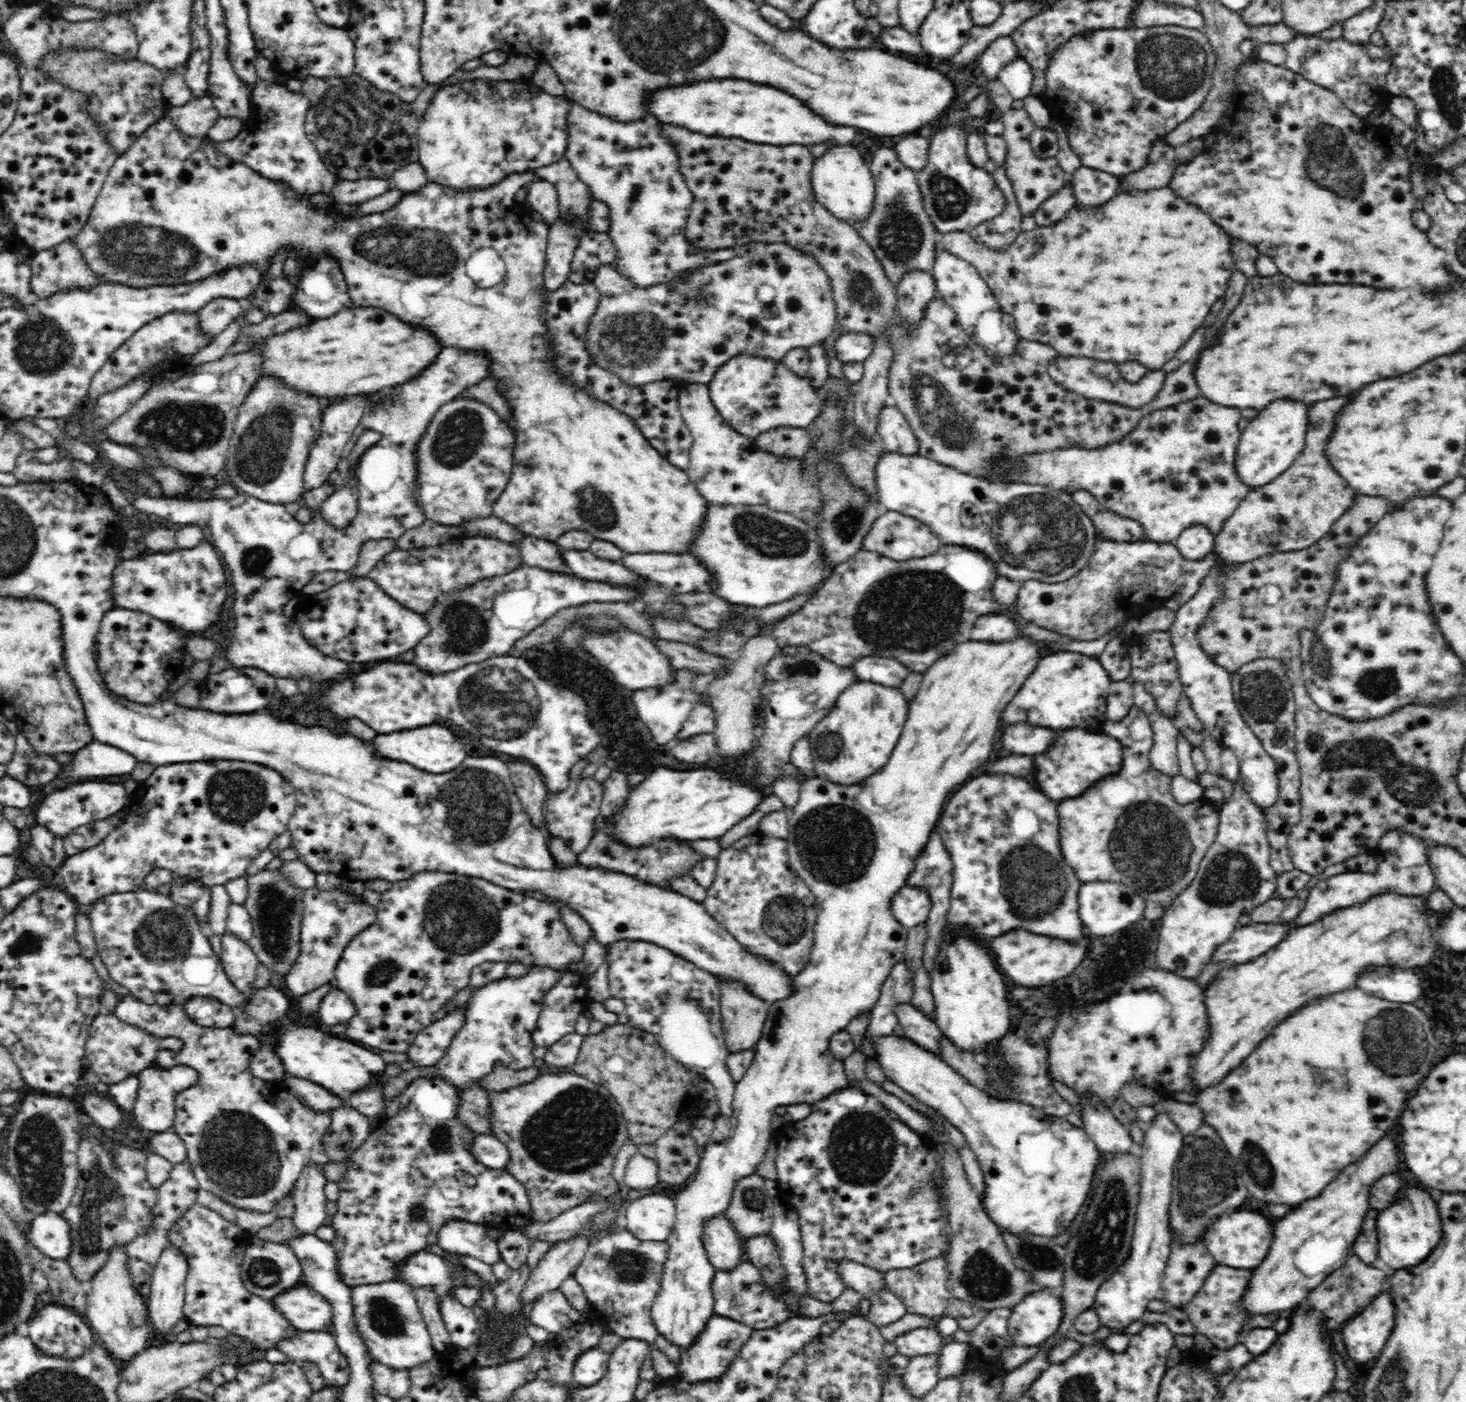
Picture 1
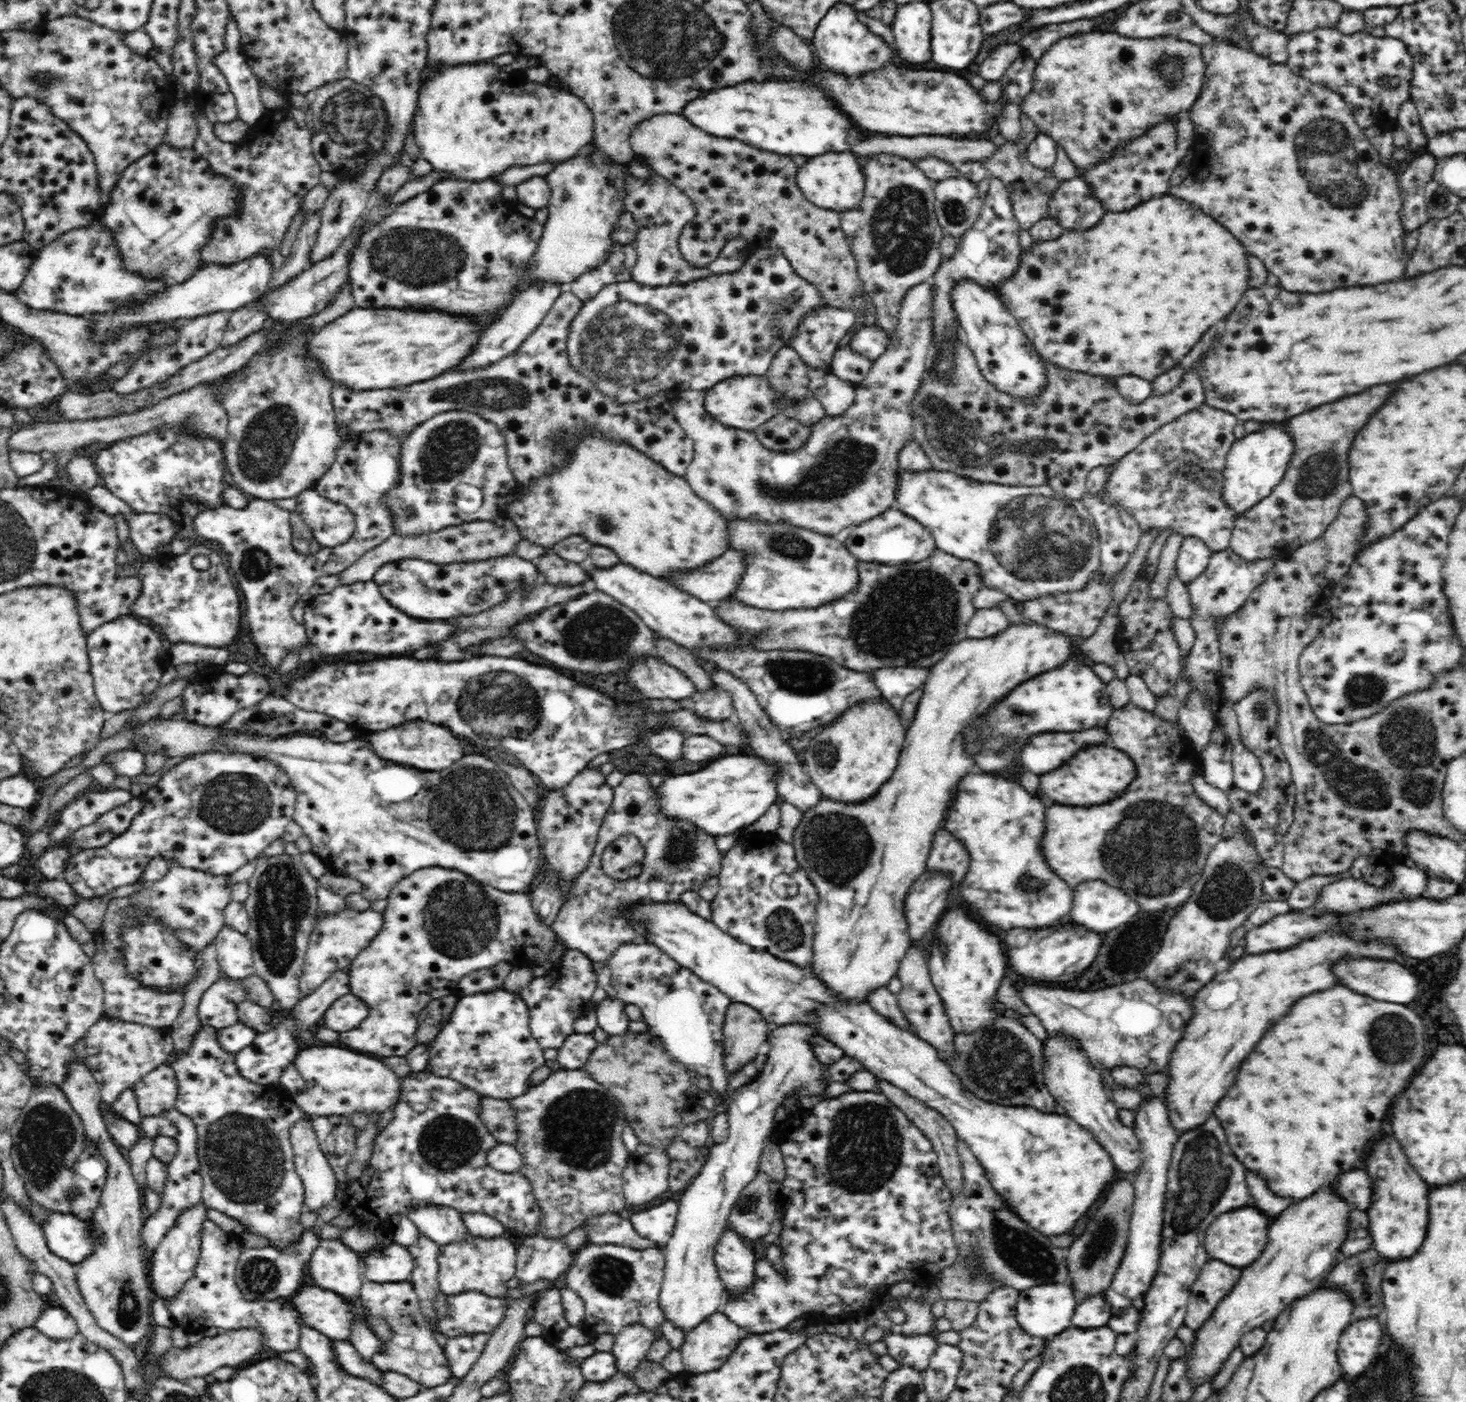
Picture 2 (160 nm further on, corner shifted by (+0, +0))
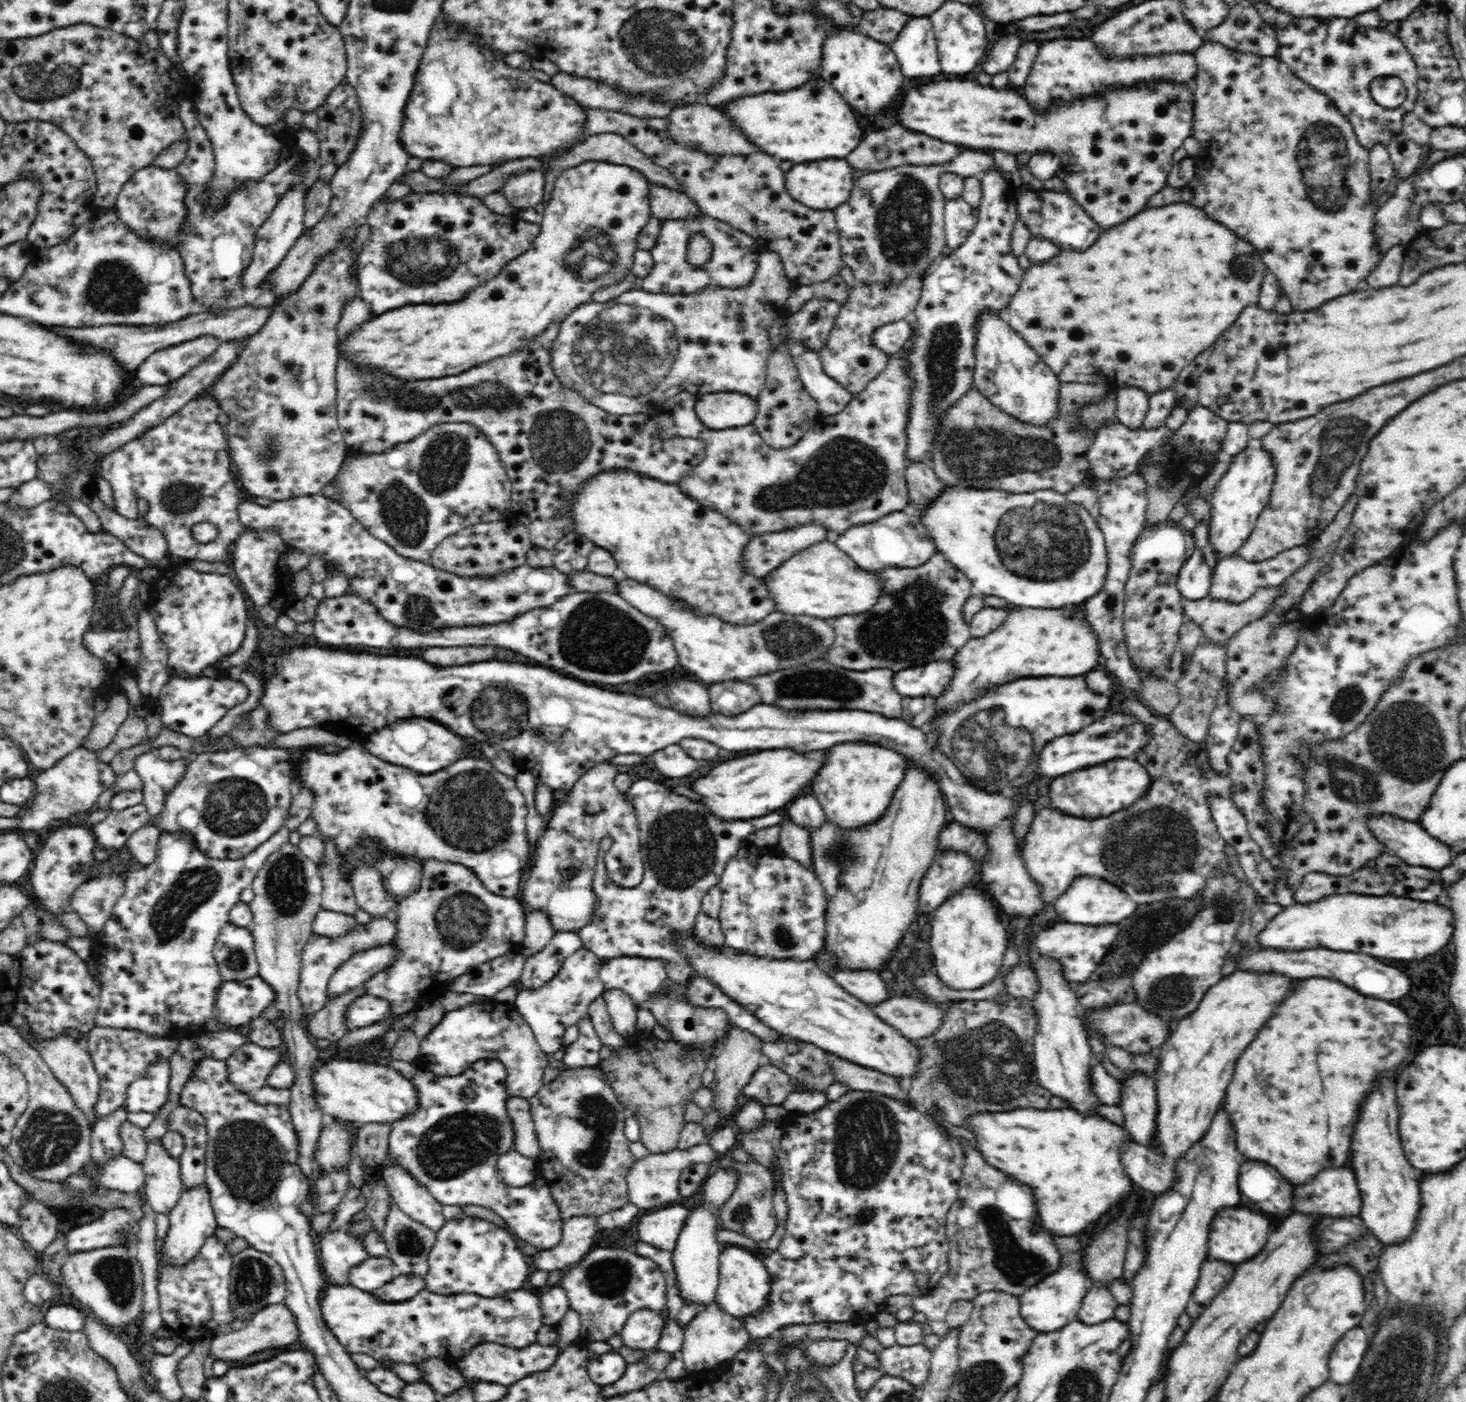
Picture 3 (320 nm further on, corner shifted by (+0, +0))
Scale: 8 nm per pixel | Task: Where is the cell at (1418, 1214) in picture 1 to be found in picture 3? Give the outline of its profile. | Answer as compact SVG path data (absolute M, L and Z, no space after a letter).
M1386 1082L1386 1086L1382 1086L1382 1090L1374 1090L1374 1098L1366 1102L1366 1118L1362 1120L1362 1126L1358 1126L1354 1162L1350 1162L1362 1196L1362 1212L1359 1215L1370 1233L1386 1246L1404 1242L1412 1234L1418 1218L1416 1212L1420 1212L1420 1180L1424 1178L1420 1170L1408 1164L1402 1152L1394 1086L1396 1082Z

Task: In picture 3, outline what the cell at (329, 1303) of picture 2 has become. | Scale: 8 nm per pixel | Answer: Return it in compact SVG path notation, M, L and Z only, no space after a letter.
M329 1284L319 1307L326 1327L346 1352L366 1354L376 1359L378 1366L390 1370L394 1363L418 1366L430 1357L444 1359L454 1367L473 1346L485 1342L523 1349L537 1342L538 1330L543 1326L539 1296L524 1289L493 1298L440 1295L425 1289L408 1301L387 1303L350 1285Z

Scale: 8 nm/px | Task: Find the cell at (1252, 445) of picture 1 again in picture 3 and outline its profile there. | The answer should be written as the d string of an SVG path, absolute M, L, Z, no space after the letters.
M1245 448L1234 455L1228 472L1218 482L1210 500L1208 541L1216 562L1238 555L1239 548L1255 529L1255 522L1267 505L1274 476L1273 458L1270 458L1268 451Z

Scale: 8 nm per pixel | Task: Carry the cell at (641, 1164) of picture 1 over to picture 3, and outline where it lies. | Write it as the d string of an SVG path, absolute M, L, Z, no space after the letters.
M708 1142L697 1144L680 1150L678 1148L662 1154L651 1154L643 1159L638 1159L628 1171L628 1196L629 1202L636 1204L639 1208L651 1209L661 1208L679 1204L683 1198L680 1194L679 1180L682 1171L696 1163L712 1164L720 1156L709 1145Z

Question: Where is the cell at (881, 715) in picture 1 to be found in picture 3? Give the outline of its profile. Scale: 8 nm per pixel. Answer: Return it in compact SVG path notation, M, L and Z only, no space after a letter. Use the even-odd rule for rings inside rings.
M844 741L826 748L828 762L814 778L810 793L818 800L825 820L843 830L862 830L886 814L894 792L906 778L906 760L900 753L874 742ZM904 770L904 772L902 772ZM890 802L890 804L888 804Z

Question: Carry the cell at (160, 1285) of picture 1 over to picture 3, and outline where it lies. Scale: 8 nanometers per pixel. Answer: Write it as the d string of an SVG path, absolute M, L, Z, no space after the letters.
M205 1183L185 1188L180 1200L168 1215L169 1229L165 1241L159 1245L161 1258L171 1266L186 1266L198 1255L198 1251L203 1248L206 1239L214 1235L214 1230L218 1226L215 1213L211 1208L209 1190L207 1190Z

